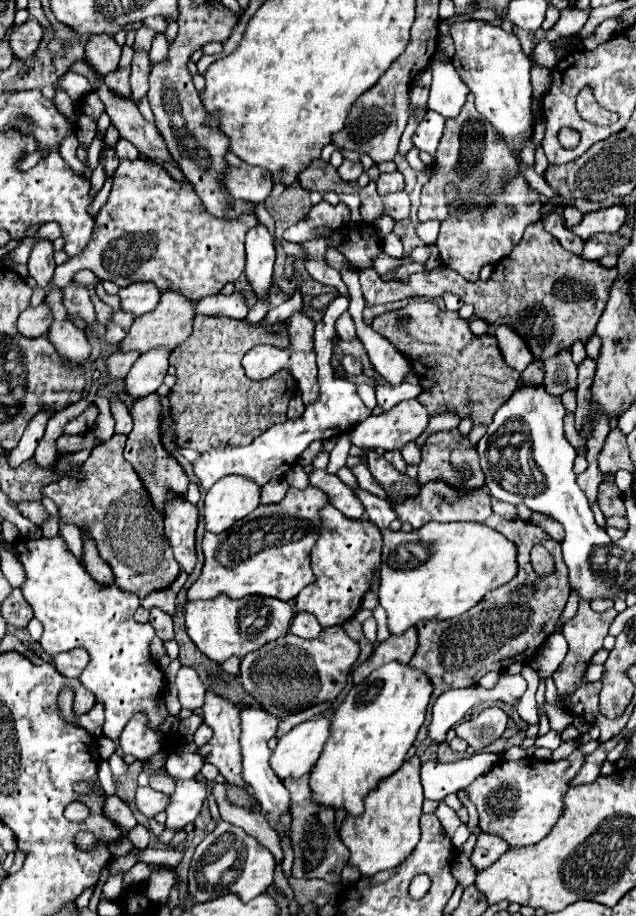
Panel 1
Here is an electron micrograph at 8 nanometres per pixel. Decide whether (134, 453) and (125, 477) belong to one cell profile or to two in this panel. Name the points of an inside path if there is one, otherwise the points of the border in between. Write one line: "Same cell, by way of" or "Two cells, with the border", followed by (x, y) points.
Two cells, with the border (127, 435), (127, 442), (123, 451), (124, 458), (136, 471), (154, 508), (163, 515)

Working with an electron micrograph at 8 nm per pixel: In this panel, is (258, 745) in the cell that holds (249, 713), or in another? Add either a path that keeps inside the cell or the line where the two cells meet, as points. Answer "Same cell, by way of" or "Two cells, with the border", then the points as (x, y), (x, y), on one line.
Same cell, by way of (254, 730)

